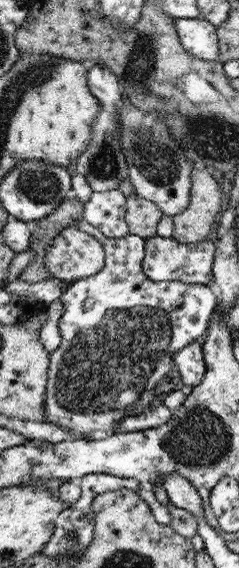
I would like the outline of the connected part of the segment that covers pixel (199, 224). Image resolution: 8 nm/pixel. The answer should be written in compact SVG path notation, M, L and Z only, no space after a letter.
M206 167L196 168L194 187L190 190L190 206L182 214L172 217L174 222L173 238L183 244L197 243L205 240L205 236L213 230L215 216L221 212L221 188L217 180L209 174Z

